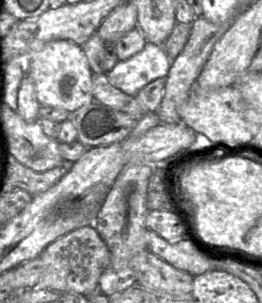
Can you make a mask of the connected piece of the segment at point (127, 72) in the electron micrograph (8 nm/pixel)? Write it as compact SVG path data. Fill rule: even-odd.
M146 42L145 47L137 54L125 61L118 61L114 68L106 72L109 83L123 93L136 96L138 92L150 82L166 77L171 68L171 58L163 45Z

